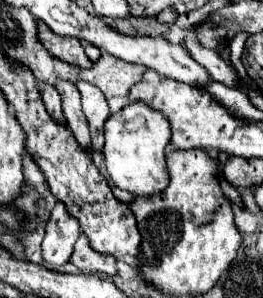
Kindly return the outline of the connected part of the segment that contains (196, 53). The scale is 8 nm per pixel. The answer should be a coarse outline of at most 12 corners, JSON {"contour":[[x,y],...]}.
{"contour":[[189,28],[183,46],[213,80],[237,88],[237,72],[197,40]]}

